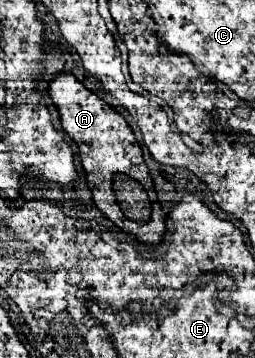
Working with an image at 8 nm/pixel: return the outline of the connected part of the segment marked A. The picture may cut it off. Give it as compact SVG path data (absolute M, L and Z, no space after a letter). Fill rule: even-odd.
M67 72L57 74L49 82L49 90L47 92L49 92L53 104L57 106L59 116L61 116L61 128L79 146L79 158L81 158L83 170L87 174L87 186L93 192L95 206L111 222L115 222L123 232L135 234L137 240L141 240L145 244L159 244L165 228L151 228L151 226L165 226L165 214L163 214L163 210L159 206L157 206L157 218L153 214L149 214L149 220L147 222L133 222L133 220L125 218L125 214L121 210L121 206L127 208L127 204L135 204L135 202L147 200L147 194L149 194L151 200L155 200L153 180L149 176L147 164L145 164L143 154L141 154L141 148L139 148L139 144L137 144L137 140L133 136L133 130L129 128L129 124L125 122L125 118L121 114L117 114L97 94L93 94L91 90L87 90L73 74L67 74ZM117 172L121 172L121 176ZM113 174L117 174L117 176L113 178ZM123 174L127 174L127 176L123 176Z

